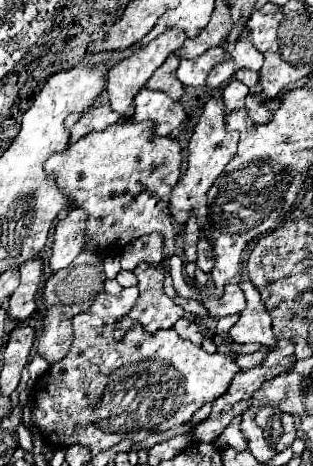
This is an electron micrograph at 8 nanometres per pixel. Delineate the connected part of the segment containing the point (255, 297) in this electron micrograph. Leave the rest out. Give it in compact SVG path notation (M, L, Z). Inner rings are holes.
M243 280L241 290L247 298L247 306L241 312L237 324L229 330L229 336L237 344L249 344L249 342L259 342L267 348L275 346L275 336L271 332L271 316L263 308L263 302L259 300L259 290L249 280Z

